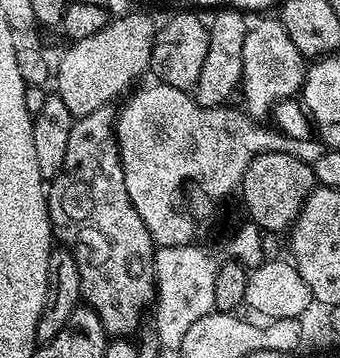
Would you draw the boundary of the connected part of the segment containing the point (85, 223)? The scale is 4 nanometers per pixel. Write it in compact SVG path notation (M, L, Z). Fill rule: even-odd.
M111 105L98 108L94 112L90 112L90 116L78 118L73 121L70 128L70 144L66 147L66 160L64 168L60 171L57 178L51 179L50 185L47 187L48 196L48 215L52 221L52 233L55 241L61 247L68 249L74 256L74 260L78 264L78 280L80 281L80 296L83 305L89 306L94 312L98 312L98 320L102 320L105 335L112 338L128 338L135 335L139 331L142 323L145 321L144 313L149 313L150 307L156 300L156 278L155 278L155 254L157 245L153 242L150 232L146 228L146 224L142 222L142 216L138 216L138 208L132 206L130 200L130 192L126 192L126 180L122 172L122 164L120 163L120 149L116 143L116 115L117 111Z

